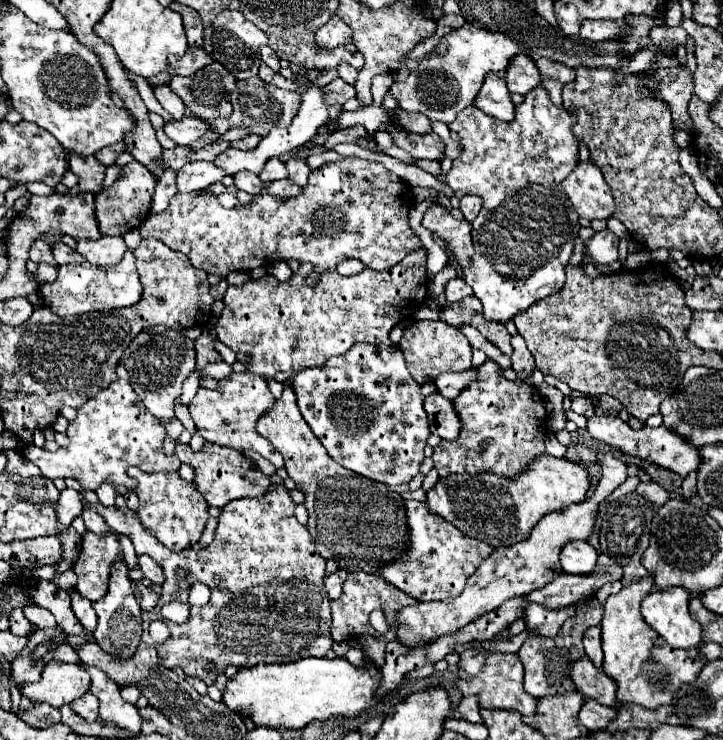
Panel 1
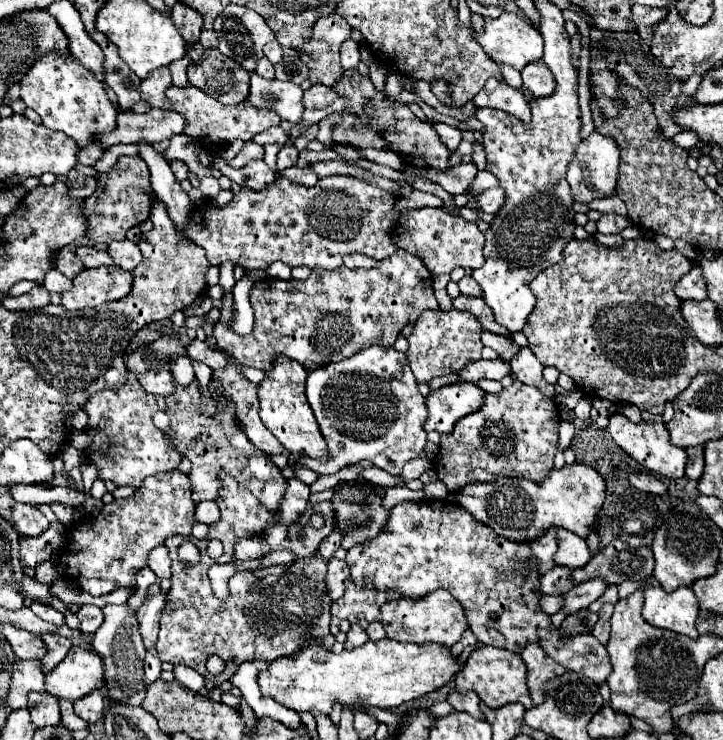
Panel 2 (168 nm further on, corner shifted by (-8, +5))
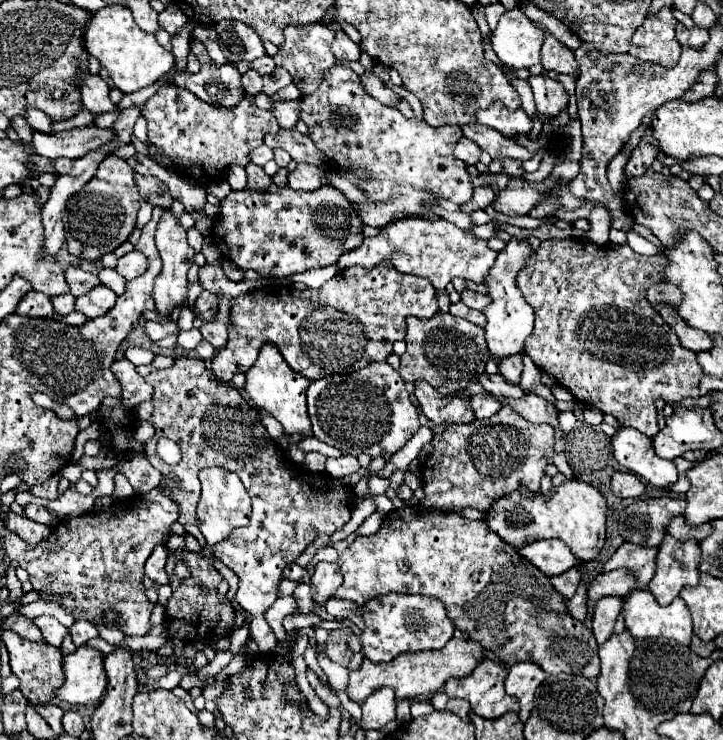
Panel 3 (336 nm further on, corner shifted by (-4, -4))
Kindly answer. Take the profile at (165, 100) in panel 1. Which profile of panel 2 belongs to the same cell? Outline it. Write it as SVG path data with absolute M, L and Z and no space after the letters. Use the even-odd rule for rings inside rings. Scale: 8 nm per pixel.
M185 55L183 59L171 63L171 77L173 77L173 85L179 85L179 87L187 87L189 81L187 81L187 73L185 69L191 65L191 59Z

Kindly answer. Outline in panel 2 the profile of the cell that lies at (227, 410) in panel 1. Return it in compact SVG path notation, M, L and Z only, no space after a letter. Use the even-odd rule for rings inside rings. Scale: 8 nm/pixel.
M229 363L227 367L213 373L213 379L219 383L219 391L225 399L235 405L235 419L249 437L249 441L267 455L281 455L285 449L279 439L263 425L259 417L259 397L257 387L245 375L241 365Z

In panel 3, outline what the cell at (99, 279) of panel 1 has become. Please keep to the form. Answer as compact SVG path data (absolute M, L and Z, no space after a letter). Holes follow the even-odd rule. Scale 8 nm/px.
M97 286L75 300L75 310L83 312L87 318L97 318L109 312L115 306L115 300L117 296L113 290L109 290L107 286Z

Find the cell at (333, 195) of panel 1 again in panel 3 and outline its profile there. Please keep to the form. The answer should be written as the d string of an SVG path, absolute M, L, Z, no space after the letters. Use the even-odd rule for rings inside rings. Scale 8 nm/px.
M271 184L267 190L245 188L241 192L231 192L223 200L223 216L219 214L215 222L213 240L221 254L241 270L255 270L265 278L277 278L293 276L297 272L305 272L311 268L333 266L343 252L355 250L361 244L361 228L363 222L355 214L351 202L345 198L345 194L339 194L339 190L331 186L323 186L315 192L295 192L289 186L279 188Z

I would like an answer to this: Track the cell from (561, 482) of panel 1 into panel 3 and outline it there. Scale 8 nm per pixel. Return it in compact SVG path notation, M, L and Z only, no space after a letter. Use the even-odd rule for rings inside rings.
M565 480L549 494L531 494L529 490L515 490L507 498L501 498L487 510L487 526L501 536L513 548L527 546L541 538L563 540L577 560L591 562L599 556L605 538L607 506L603 494L593 486L579 480Z

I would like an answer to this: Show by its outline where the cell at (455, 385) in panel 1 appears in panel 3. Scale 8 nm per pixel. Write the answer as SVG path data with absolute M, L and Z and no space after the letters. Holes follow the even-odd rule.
M483 374L479 378L479 382L495 396L503 396L503 398L523 398L523 390L517 386L517 384L509 384L501 374L495 374L495 376L487 376Z

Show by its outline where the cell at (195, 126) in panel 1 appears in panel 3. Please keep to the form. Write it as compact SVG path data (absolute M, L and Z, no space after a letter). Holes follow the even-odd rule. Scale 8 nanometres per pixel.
M83 126L73 128L67 132L57 134L33 134L33 150L49 160L57 158L81 158L87 152L99 148L101 144L107 144L113 140L111 130L101 130L95 126Z

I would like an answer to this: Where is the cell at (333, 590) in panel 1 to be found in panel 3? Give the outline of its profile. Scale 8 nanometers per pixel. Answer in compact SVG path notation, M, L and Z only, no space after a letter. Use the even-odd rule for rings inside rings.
M319 562L311 578L313 604L325 606L325 602L333 596L333 592L337 590L341 582L343 582L343 576L341 576L337 562Z

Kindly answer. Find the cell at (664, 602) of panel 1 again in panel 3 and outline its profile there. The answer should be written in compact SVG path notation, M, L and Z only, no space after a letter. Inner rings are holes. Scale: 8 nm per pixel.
M635 588L625 604L623 604L623 618L625 618L625 628L631 632L633 638L669 638L677 640L679 644L689 644L693 636L693 622L691 622L691 612L687 604L681 598L675 598L669 606L659 606L655 596L649 590L639 590Z

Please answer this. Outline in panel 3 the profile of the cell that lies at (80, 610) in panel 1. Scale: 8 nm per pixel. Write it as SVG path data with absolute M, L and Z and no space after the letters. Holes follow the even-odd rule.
M77 620L71 628L71 640L75 646L81 646L81 644L87 644L91 638L97 638L99 632L97 632L97 626L91 624L91 622L85 622L85 620Z

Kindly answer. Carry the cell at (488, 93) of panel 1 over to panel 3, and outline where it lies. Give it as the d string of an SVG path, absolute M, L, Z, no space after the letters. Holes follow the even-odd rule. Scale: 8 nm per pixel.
M495 102L487 110L477 112L477 122L483 126L491 126L509 138L527 134L533 128L533 120L521 108L511 112L501 102Z

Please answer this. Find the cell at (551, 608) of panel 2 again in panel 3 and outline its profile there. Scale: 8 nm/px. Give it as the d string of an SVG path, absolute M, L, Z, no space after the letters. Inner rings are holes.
M579 584L575 596L567 602L567 608L573 618L585 622L585 618L587 618L587 588L585 588L585 584Z

